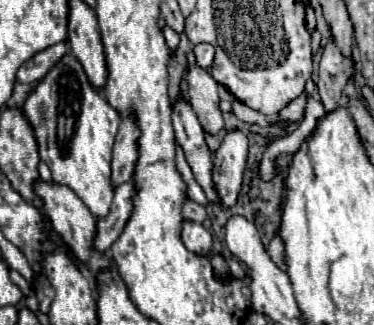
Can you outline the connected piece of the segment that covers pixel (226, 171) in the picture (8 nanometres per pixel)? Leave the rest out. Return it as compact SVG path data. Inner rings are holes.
M232 130L222 140L222 146L214 154L214 188L218 192L218 202L224 208L232 208L236 204L244 168L248 156L248 138L240 130Z

